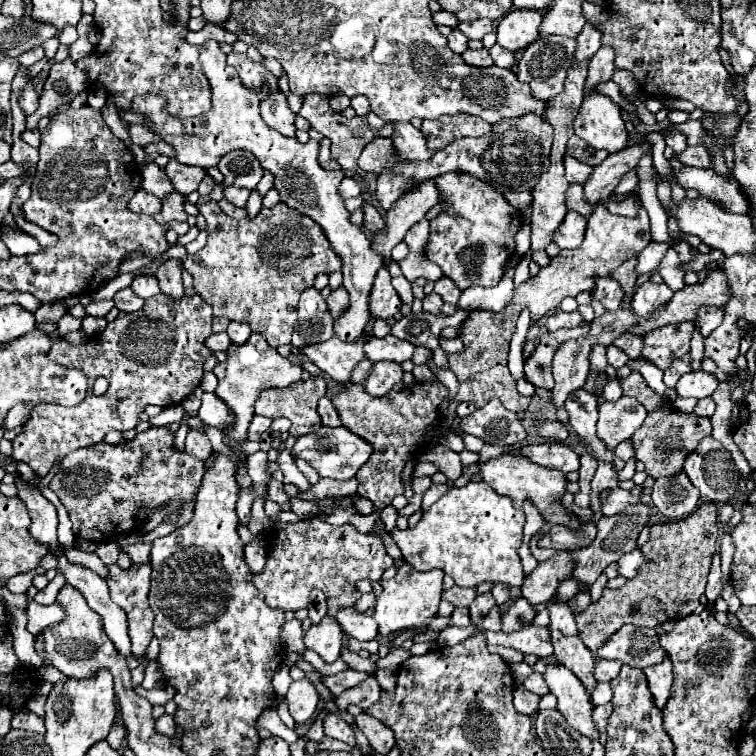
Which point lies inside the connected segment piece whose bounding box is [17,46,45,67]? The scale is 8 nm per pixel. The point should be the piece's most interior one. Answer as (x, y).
(29, 58)

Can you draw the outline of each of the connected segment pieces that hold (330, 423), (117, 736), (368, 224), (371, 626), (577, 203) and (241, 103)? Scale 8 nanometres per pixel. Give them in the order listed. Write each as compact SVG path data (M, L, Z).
M323 397L317 405L317 411L319 411L319 417L321 417L321 423L327 425L327 427L339 427L341 421L339 421L339 415L337 415L337 409L335 405L331 403L329 397Z
M121 723L113 725L111 733L107 735L107 743L119 751L123 747L123 741L125 741L125 725L121 725Z
M367 201L361 205L361 211L363 211L363 229L367 229L371 233L379 233L379 229L383 229L381 213Z
M343 607L343 609L337 611L335 619L339 621L343 633L347 633L347 635L359 639L359 641L371 641L371 639L375 639L379 635L375 619L367 617L367 615L361 615L355 609Z
M571 185L567 189L567 207L571 211L579 211L583 217L589 217L595 209L595 205L587 203L587 199L583 197L583 187L581 185Z
M207 41L199 49L199 63L203 65L203 73L211 85L213 93L213 107L197 117L191 119L177 119L169 115L167 99L159 97L155 93L147 93L141 97L135 97L131 103L131 111L137 115L143 115L147 119L145 127L161 137L161 141L169 143L175 149L175 159L183 165L197 165L203 169L215 167L219 159L233 149L247 149L259 159L261 167L267 169L273 179L273 189L277 189L279 199L299 211L301 215L311 217L325 233L333 253L343 263L343 287L349 293L349 307L333 321L335 335L341 341L355 343L371 317L369 313L369 293L373 287L373 279L383 265L375 253L371 253L371 239L365 235L361 227L351 225L349 211L343 205L343 199L337 191L341 179L345 173L339 171L325 171L317 163L319 143L309 139L309 143L299 143L297 139L285 137L271 127L267 127L259 115L259 99L253 89L245 87L237 75L237 71L227 65L225 53L221 51L217 41Z

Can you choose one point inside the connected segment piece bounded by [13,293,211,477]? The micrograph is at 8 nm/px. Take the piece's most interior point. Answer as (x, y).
(166, 335)

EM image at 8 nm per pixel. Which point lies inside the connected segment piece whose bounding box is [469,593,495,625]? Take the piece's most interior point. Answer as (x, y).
(482, 604)

